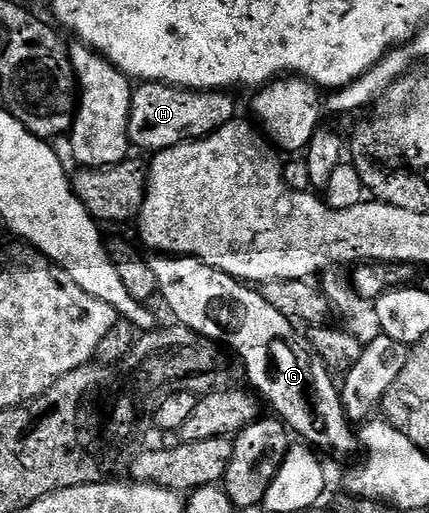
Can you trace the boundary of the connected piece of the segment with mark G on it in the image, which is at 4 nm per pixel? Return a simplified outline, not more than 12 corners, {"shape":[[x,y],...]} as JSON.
{"shape":[[200,258],[150,259],[172,319],[247,365],[308,447],[361,443],[292,319]]}

